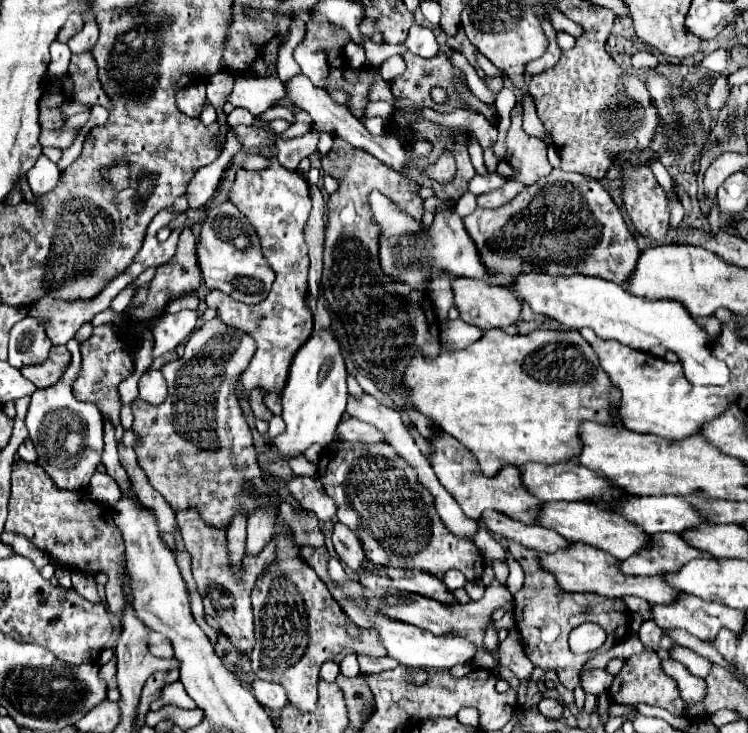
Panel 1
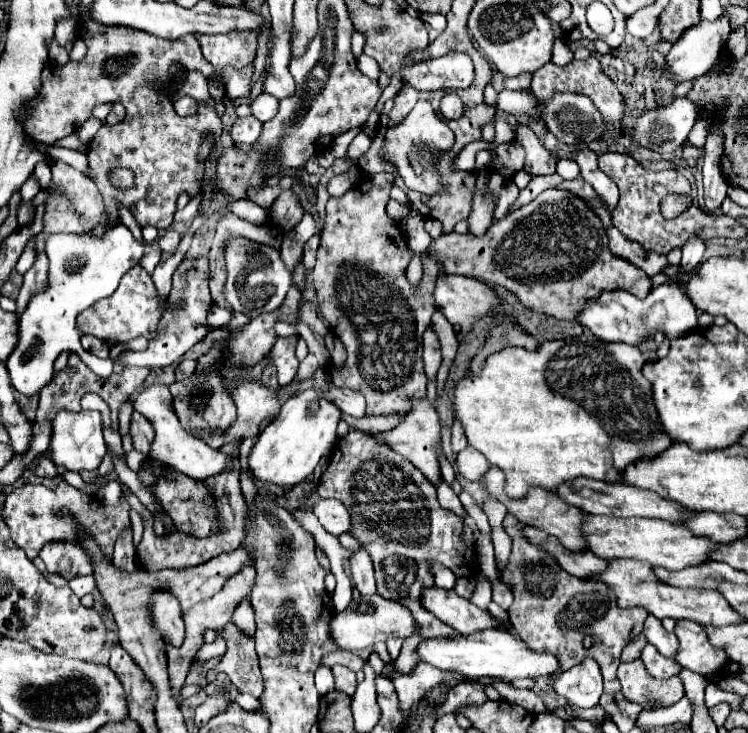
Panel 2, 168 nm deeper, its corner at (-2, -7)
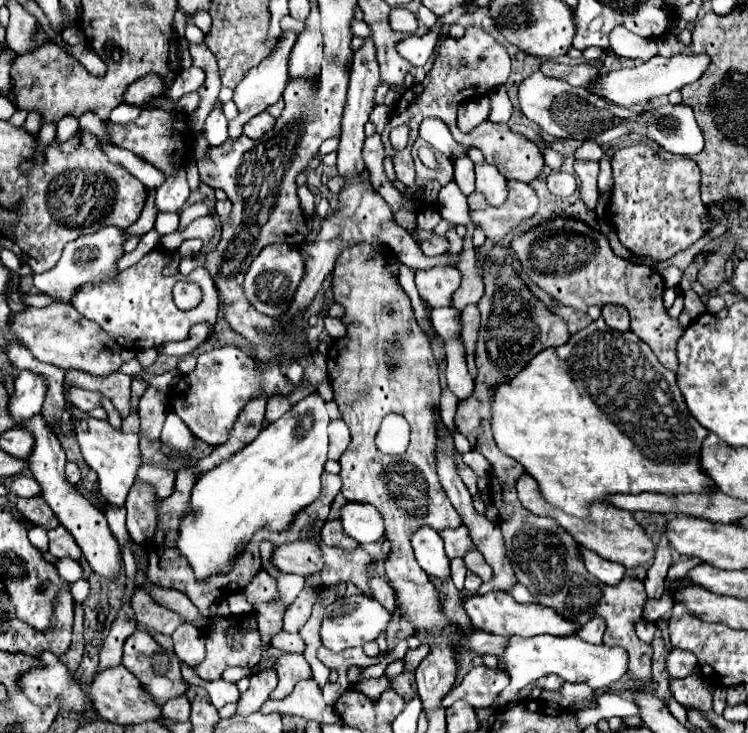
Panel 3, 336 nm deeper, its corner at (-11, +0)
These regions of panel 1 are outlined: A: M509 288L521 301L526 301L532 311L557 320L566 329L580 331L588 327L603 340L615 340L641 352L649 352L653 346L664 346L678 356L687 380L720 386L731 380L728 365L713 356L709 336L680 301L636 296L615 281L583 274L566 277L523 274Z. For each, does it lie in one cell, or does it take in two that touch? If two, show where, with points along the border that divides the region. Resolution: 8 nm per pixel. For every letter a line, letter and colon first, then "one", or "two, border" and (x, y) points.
A: one

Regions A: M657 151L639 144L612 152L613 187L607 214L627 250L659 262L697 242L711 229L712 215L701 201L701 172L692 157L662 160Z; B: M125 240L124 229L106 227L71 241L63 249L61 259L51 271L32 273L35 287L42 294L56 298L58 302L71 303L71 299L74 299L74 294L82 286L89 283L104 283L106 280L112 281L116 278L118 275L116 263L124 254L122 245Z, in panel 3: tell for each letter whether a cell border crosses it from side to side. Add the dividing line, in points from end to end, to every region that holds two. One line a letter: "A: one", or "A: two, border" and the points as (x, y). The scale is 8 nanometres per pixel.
A: one
B: one

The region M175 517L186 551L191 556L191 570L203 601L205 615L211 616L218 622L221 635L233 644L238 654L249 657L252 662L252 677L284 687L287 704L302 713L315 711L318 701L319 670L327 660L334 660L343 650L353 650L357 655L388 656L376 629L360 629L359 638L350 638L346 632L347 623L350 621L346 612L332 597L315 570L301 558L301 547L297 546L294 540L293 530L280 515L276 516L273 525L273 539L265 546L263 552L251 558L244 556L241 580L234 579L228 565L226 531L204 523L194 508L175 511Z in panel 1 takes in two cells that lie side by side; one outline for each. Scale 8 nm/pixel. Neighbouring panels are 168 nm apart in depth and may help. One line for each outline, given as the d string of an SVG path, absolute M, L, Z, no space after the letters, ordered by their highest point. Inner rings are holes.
M194 508L175 511L175 517L186 551L191 556L191 570L203 601L205 615L211 616L218 622L221 635L233 644L238 654L249 657L255 646L251 590L260 573L264 572L266 566L269 566L275 558L275 540L272 539L265 546L263 552L260 552L260 555L251 558L244 556L242 561L243 576L241 580L236 580L228 565L226 531L210 527L204 523Z
M276 516L272 529L275 540L275 558L264 572L260 573L251 590L253 624L255 626L255 646L249 659L252 662L251 676L284 687L287 704L302 713L310 713L317 708L319 670L327 660L334 660L343 650L353 650L355 654L386 657L388 652L376 629L360 629L359 638L350 638L346 632L349 618L340 604L330 594L326 584L318 577L315 570L301 558L301 547L294 540L293 530L286 519Z

